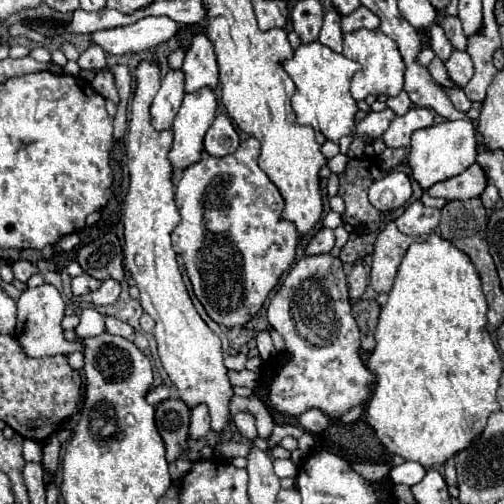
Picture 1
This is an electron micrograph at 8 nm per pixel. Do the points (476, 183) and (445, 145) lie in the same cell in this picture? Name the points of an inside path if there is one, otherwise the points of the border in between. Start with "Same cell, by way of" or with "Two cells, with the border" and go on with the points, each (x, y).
Two cells, with the border (428, 191), (437, 182), (443, 182), (443, 180), (448, 180), (453, 178), (453, 176), (462, 174), (467, 168), (475, 164), (476, 161)

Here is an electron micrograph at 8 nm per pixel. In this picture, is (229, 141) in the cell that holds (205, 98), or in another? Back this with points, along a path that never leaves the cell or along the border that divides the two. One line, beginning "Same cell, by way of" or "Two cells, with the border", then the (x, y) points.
Two cells, with the border (204, 153), (203, 142), (205, 134), (207, 133), (209, 126), (211, 126), (211, 124), (213, 123), (213, 120), (216, 118), (217, 112), (219, 111)

